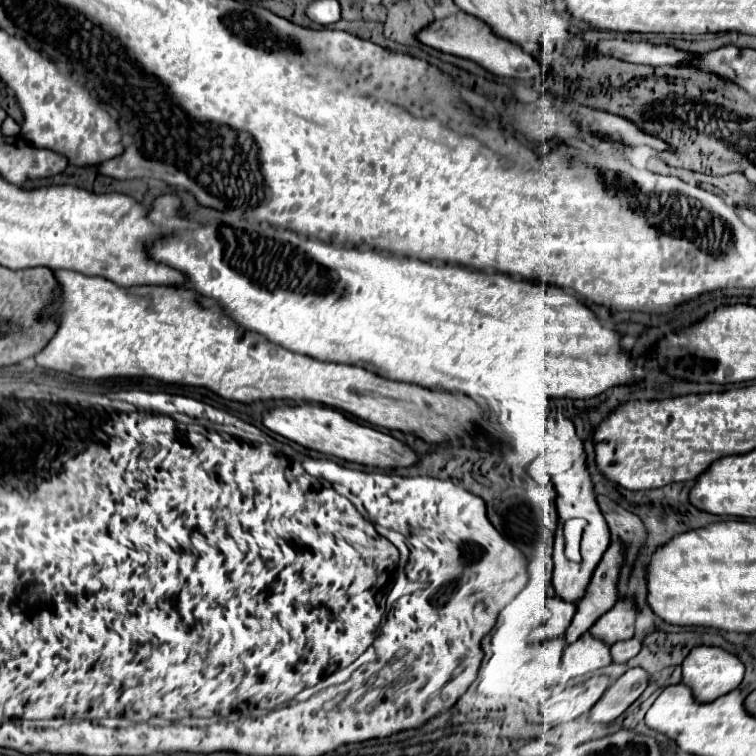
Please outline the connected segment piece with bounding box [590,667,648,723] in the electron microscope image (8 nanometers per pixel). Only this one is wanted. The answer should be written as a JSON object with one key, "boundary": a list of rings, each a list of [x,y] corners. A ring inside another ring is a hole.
{"boundary":[[[640,667],[628,669],[594,703],[594,707],[590,709],[590,721],[612,723],[614,719],[620,717],[620,713],[628,709],[630,703],[634,703],[640,697],[646,685],[648,685],[648,675]]]}

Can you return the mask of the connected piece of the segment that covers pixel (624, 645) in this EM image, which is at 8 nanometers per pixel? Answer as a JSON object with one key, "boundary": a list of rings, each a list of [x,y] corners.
{"boundary":[[[632,637],[632,639],[626,639],[626,641],[618,641],[618,643],[614,643],[610,647],[610,655],[612,655],[614,663],[626,663],[638,651],[640,651],[640,639],[638,637]]]}

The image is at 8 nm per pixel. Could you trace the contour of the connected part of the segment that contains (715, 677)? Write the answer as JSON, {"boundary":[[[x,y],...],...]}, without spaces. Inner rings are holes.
{"boundary":[[[706,645],[694,647],[682,663],[682,683],[692,689],[694,699],[700,703],[710,703],[730,693],[742,683],[742,677],[744,677],[744,663],[736,655],[720,647],[706,647]]]}

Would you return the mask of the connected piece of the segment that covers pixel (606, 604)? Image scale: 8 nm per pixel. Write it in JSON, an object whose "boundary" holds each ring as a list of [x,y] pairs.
{"boundary":[[[612,543],[602,555],[598,567],[592,573],[592,579],[588,583],[584,597],[576,601],[576,615],[564,635],[566,643],[576,641],[616,603],[616,579],[618,579],[618,567],[620,567],[620,551],[622,551],[622,545]]]}

